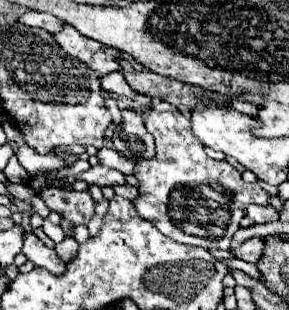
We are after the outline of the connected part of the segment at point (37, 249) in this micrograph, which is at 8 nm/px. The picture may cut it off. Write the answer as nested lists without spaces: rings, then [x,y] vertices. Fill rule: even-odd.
[[[33,233],[25,235],[25,243],[23,243],[23,253],[27,255],[29,261],[33,261],[37,267],[47,269],[53,275],[61,275],[65,273],[65,263],[57,257],[57,253],[49,247],[43,245],[41,239],[37,239]]]

